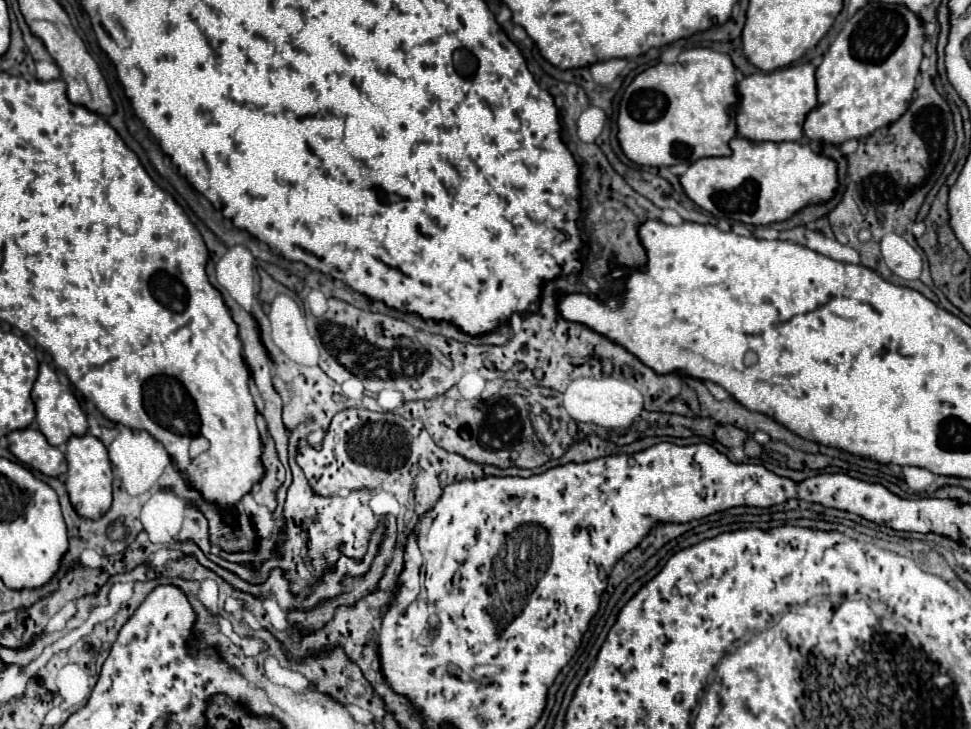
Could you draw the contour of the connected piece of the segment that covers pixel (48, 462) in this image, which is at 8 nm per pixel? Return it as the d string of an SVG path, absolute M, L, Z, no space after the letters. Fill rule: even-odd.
M37 428L15 430L7 434L11 454L21 462L27 464L41 474L47 476L61 476L67 472L65 454L47 442L47 438Z

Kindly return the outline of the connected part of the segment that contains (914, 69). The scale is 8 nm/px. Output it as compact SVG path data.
M869 4L859 8L839 32L835 42L829 46L823 56L821 66L815 70L817 78L817 106L807 114L803 132L809 140L817 140L821 144L843 144L847 140L859 140L875 130L893 124L905 114L911 102L911 94L915 90L919 64L923 58L923 24L919 18L905 6L897 4Z

